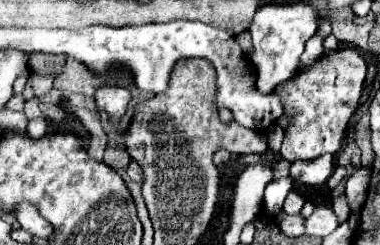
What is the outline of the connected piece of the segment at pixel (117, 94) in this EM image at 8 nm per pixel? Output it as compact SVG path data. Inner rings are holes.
M101 85L95 91L95 103L99 109L107 111L111 115L111 121L119 121L121 115L127 109L127 103L131 99L131 91L127 87L111 87Z

